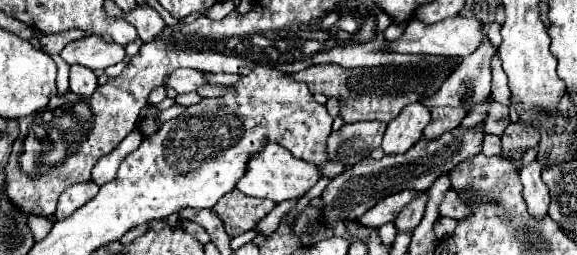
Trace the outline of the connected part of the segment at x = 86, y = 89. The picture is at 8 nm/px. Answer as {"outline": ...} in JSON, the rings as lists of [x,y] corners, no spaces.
{"outline":[[[79,64],[71,66],[71,76],[69,76],[69,88],[71,92],[89,98],[97,90],[97,76],[93,70],[83,68]]]}

